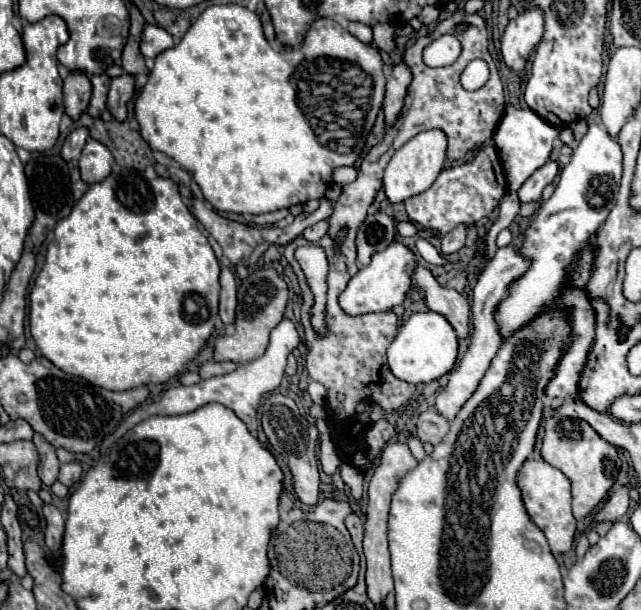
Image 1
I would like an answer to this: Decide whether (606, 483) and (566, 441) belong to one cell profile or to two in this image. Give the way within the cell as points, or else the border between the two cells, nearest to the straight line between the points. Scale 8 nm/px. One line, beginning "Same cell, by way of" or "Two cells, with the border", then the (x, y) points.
Same cell, by way of (582, 465)

